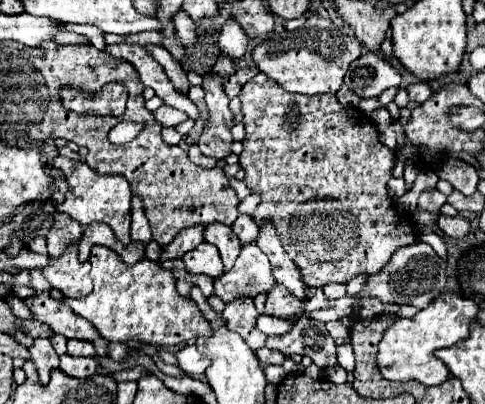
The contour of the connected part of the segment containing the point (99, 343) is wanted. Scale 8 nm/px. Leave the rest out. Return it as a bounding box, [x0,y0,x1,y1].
[25,269,109,356]

